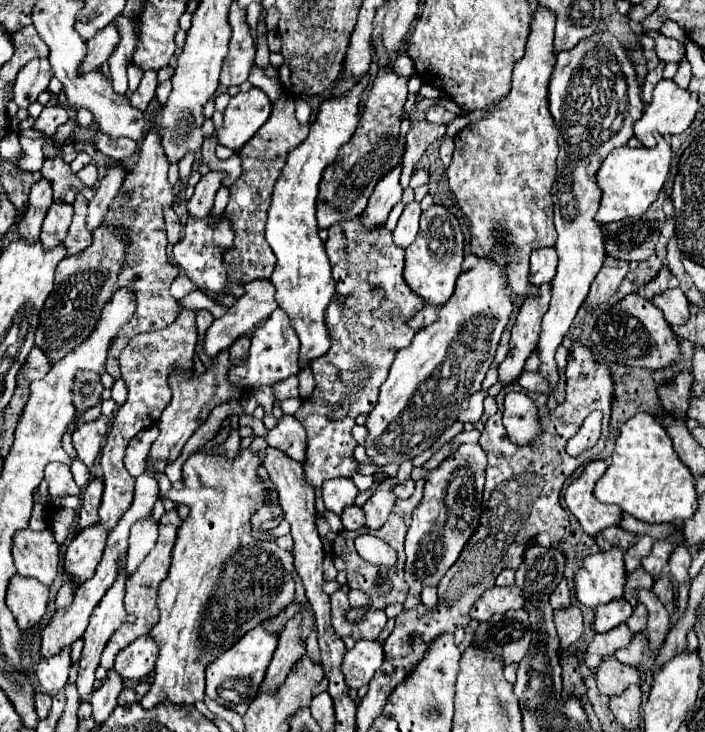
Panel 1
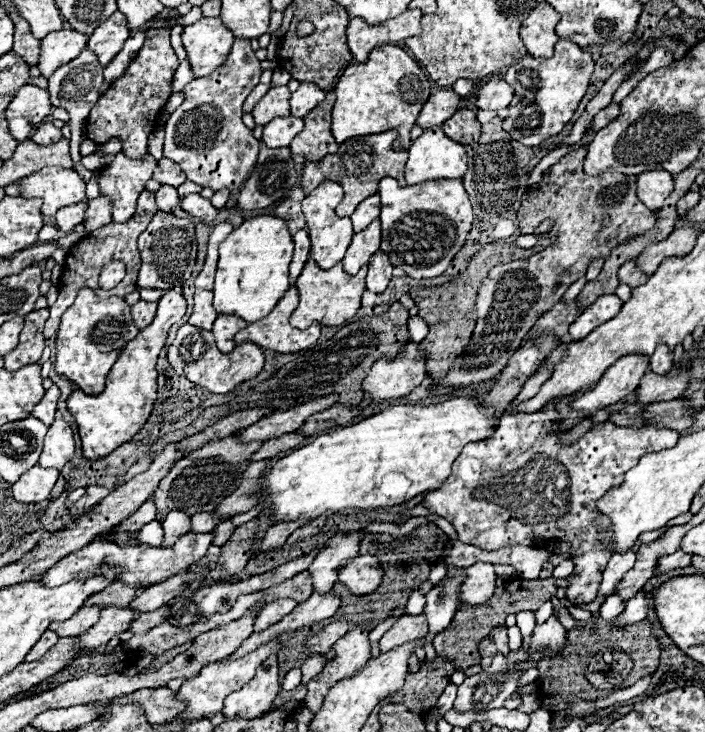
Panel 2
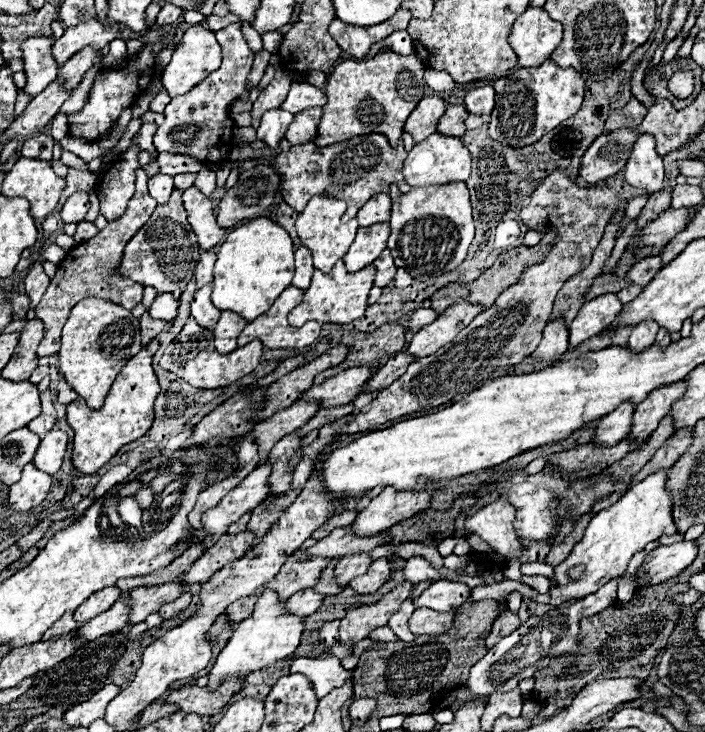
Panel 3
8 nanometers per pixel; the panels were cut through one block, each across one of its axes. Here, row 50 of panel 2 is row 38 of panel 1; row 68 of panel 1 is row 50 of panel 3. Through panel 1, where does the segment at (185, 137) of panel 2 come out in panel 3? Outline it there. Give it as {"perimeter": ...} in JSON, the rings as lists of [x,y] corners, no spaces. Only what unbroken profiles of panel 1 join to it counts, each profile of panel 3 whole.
{"perimeter":[[[232,24],[216,32],[218,44],[222,46],[222,64],[204,82],[194,86],[190,92],[176,96],[164,110],[164,124],[154,134],[154,146],[158,152],[180,152],[194,156],[204,164],[220,164],[226,160],[232,148],[234,120],[228,116],[228,106],[248,92],[246,76],[252,68],[254,52],[242,38],[240,24]]]}

